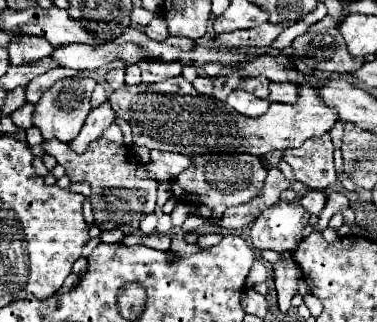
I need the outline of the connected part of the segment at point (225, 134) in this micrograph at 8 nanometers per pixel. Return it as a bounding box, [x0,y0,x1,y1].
[109,77,339,157]

